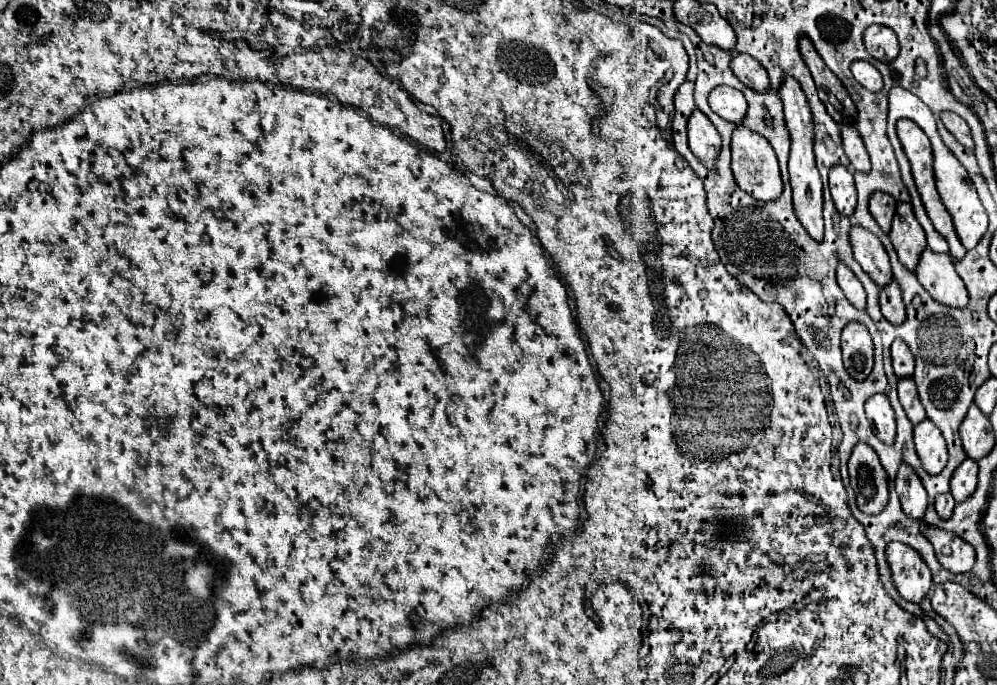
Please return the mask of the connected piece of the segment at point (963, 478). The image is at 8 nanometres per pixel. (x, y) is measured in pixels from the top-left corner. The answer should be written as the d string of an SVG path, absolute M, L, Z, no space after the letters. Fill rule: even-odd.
M964 460L956 470L954 470L954 476L950 480L950 492L954 496L956 502L962 502L966 500L974 490L976 490L976 478L978 474L978 464L974 460Z

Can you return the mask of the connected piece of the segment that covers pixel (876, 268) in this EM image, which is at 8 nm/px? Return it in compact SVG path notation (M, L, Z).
M852 226L850 230L850 244L854 250L854 258L862 266L862 270L880 286L884 288L886 282L892 280L892 270L888 262L888 254L880 240L872 234L866 232L864 228Z

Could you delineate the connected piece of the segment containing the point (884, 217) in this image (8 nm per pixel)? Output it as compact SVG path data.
M876 192L870 198L870 214L874 216L874 220L878 222L878 226L884 232L890 232L890 220L894 218L894 208L896 208L896 200L888 194Z

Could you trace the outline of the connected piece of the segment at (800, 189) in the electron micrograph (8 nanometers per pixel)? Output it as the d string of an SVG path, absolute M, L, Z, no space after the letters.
M786 78L780 86L780 96L784 102L784 118L786 126L792 138L790 148L790 160L788 160L788 172L792 182L792 196L794 196L794 212L800 220L800 224L806 228L806 232L816 240L822 242L824 236L824 220L822 220L822 180L818 174L818 168L814 164L814 150L812 150L812 114L806 102L804 92L800 90L800 84L794 78Z

